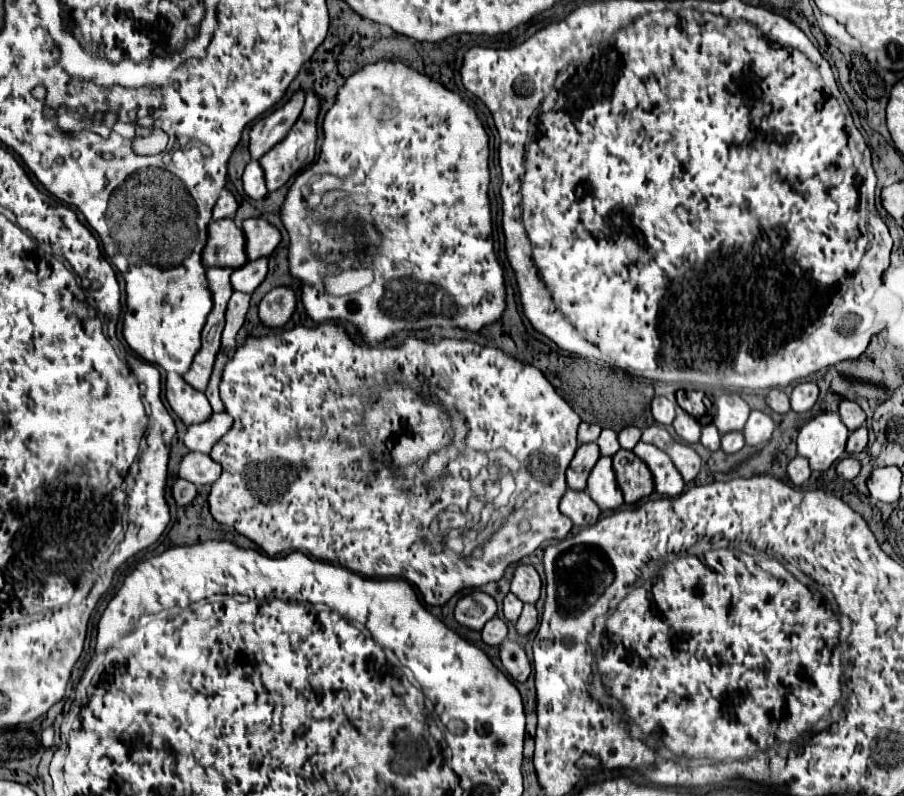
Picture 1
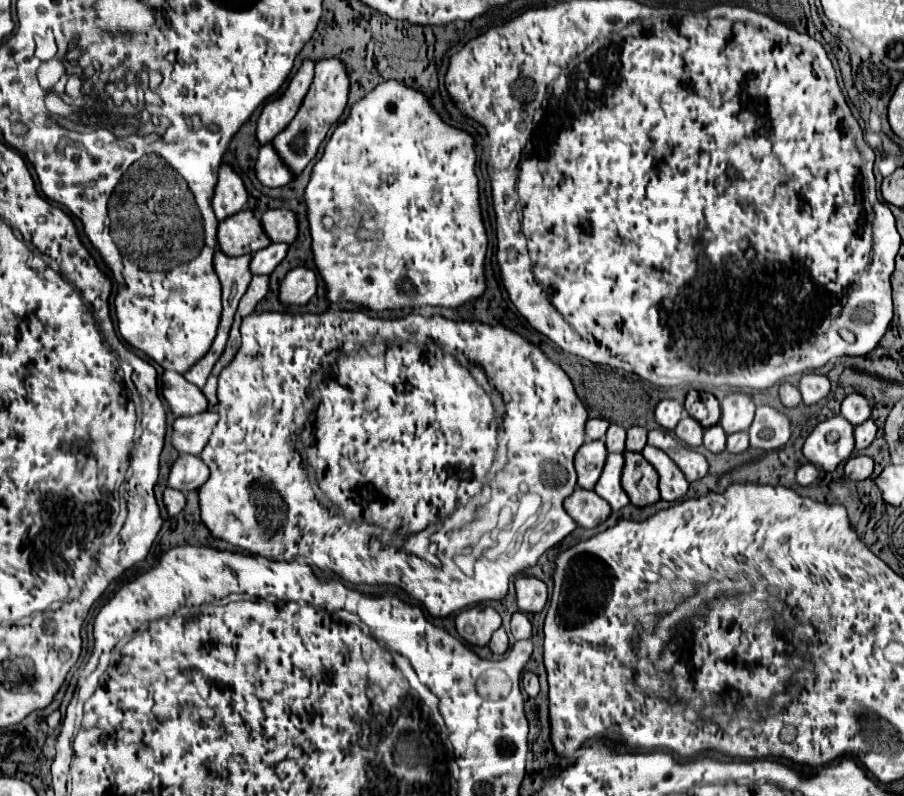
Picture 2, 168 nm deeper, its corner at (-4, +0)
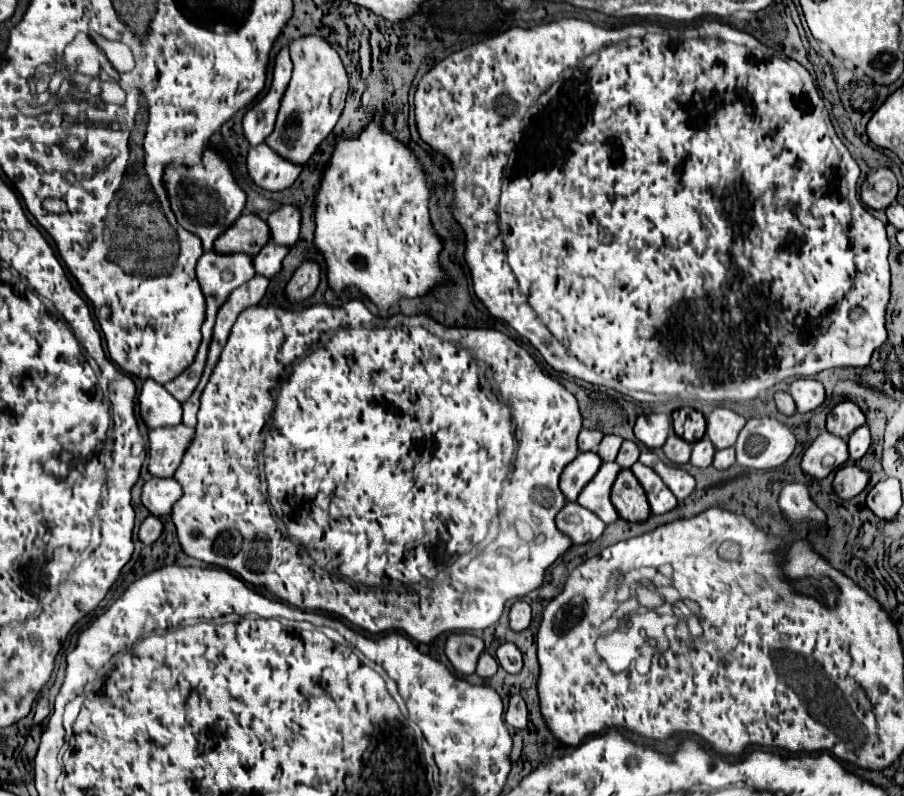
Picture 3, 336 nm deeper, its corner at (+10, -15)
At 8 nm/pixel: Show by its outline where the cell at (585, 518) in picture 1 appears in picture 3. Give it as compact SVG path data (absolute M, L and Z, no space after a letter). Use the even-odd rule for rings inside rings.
M566 502L556 516L556 526L574 544L586 544L596 540L604 532L604 522L590 510L582 508L578 502Z

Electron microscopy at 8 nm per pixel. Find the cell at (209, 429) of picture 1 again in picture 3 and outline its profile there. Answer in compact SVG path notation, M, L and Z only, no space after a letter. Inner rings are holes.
M184 424L172 428L156 428L150 432L150 452L148 470L158 476L174 476L176 468L182 464L186 450L194 440L194 428Z

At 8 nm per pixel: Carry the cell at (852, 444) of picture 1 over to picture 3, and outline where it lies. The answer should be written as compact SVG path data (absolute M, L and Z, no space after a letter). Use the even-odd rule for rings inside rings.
M864 424L864 426L862 426L862 428L858 428L858 430L850 436L850 440L848 440L850 460L852 460L852 462L860 460L860 458L866 454L868 446L870 446L870 430L868 430L868 428L866 428L866 424Z

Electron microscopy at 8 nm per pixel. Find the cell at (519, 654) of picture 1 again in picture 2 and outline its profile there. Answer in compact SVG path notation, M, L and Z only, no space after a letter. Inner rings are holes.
M530 671L524 673L524 677L522 677L522 687L524 687L524 691L528 693L528 697L536 697L536 695L540 693L538 677L536 677L534 673L530 673Z

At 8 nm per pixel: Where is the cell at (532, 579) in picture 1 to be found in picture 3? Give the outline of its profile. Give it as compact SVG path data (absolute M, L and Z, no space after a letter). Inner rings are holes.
M516 600L508 612L508 620L510 620L510 628L520 632L526 630L530 624L530 604L526 600Z

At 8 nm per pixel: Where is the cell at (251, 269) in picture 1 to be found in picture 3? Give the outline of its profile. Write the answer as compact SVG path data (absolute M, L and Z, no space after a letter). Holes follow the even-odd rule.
M268 242L262 248L262 252L258 256L254 256L254 260L252 260L256 274L260 274L264 278L272 278L280 270L282 260L284 260L286 254L288 254L286 246L278 246L274 242Z

